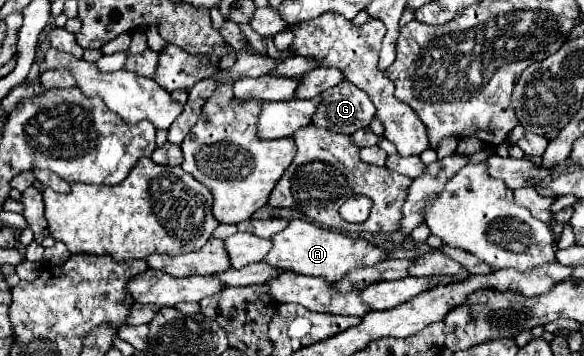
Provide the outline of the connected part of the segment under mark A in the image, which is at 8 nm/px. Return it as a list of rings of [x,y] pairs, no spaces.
[[[295,219],[273,237],[273,249],[265,257],[265,263],[269,265],[279,265],[281,269],[291,269],[301,275],[313,275],[313,277],[323,277],[331,283],[341,281],[351,269],[365,267],[365,265],[375,265],[379,261],[387,259],[387,251],[381,247],[371,245],[365,239],[353,239],[349,235],[343,235],[333,229],[325,229],[321,225]]]

